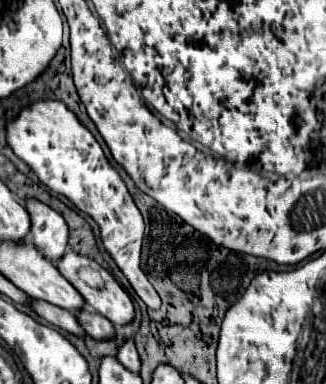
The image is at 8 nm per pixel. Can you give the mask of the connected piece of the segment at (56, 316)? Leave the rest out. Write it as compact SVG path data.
M31 298L31 302L29 302L27 306L29 306L37 316L41 316L43 320L47 320L49 324L59 326L59 328L63 328L63 330L67 330L67 332L73 332L73 334L77 334L77 336L83 334L79 322L77 322L77 318L75 318L75 314L71 314L69 310L63 310L63 308L55 306L55 304L49 304L49 302L45 302L45 300L35 300L35 298Z

